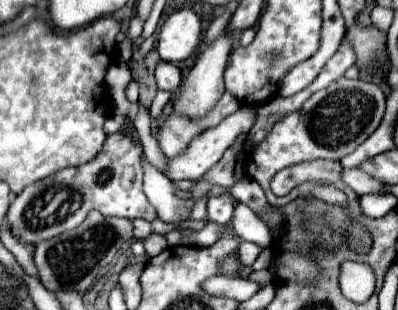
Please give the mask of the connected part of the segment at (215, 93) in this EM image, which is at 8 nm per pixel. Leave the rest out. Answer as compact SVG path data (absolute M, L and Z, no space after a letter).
M225 31L221 33L221 37L211 43L197 59L195 59L195 65L193 69L189 71L189 75L185 77L183 85L179 87L179 91L175 93L173 97L173 111L175 113L181 113L181 115L187 115L189 119L199 119L203 115L207 115L215 103L221 99L221 95L225 93L225 87L223 87L223 71L225 71L225 65L227 65L227 57L229 57L229 51L231 51L231 45L233 45L233 37L231 35L225 35Z

